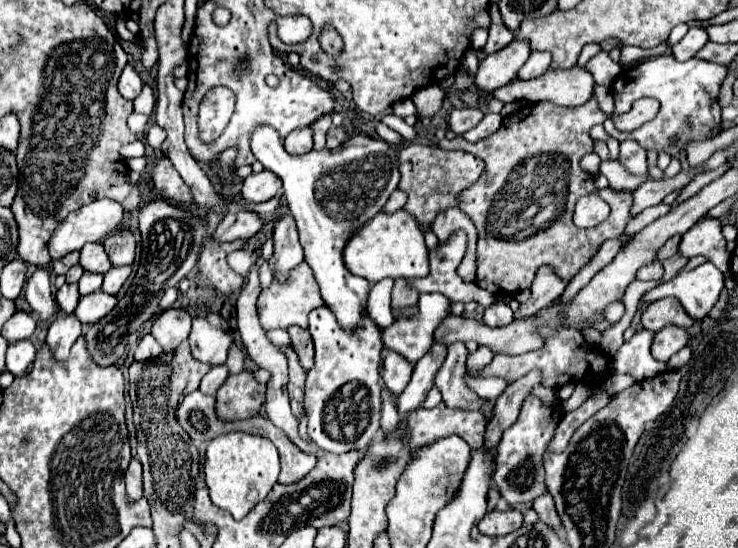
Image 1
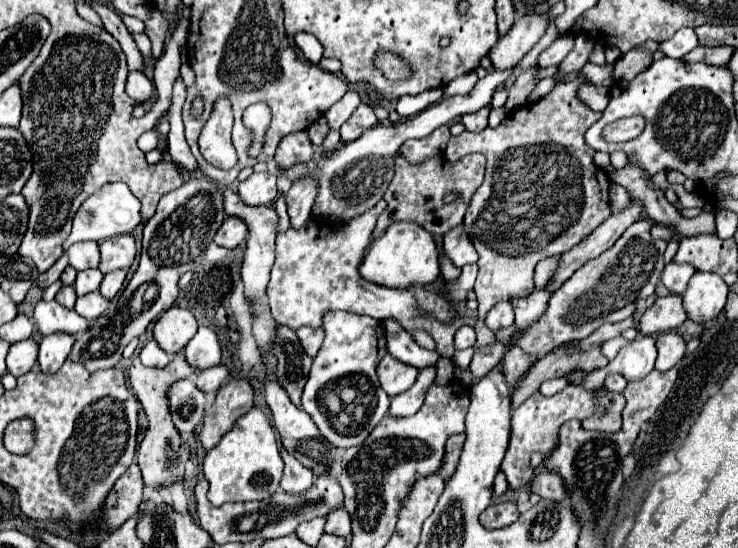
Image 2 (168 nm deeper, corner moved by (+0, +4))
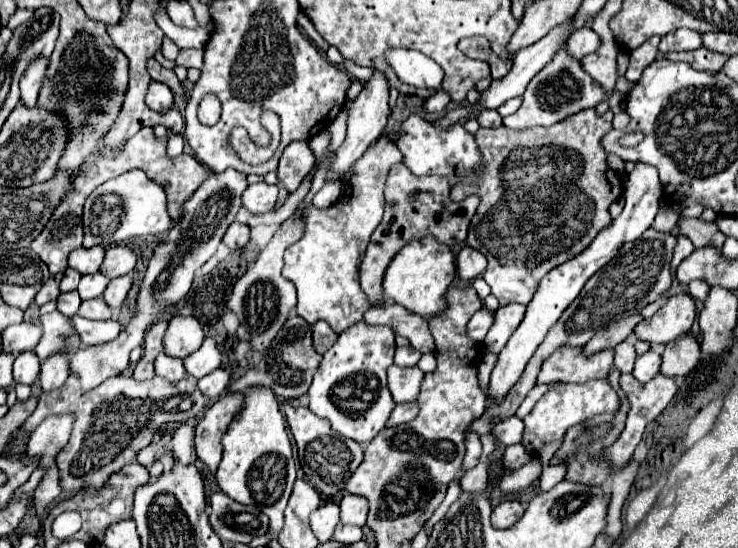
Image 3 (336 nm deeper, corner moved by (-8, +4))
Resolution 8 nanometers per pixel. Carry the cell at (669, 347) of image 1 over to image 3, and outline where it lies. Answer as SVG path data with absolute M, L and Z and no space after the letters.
M682 335L666 345L660 373L666 377L688 375L700 361L700 345L692 335Z

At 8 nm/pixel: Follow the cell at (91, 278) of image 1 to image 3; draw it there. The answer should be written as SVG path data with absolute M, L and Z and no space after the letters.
M94 273L94 275L84 275L80 279L80 285L78 285L78 293L82 299L94 299L94 297L100 297L104 293L104 287L110 283L110 279L102 273Z

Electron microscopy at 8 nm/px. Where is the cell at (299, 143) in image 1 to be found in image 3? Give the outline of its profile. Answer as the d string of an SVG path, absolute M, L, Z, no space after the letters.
M294 141L284 149L284 153L280 157L278 179L292 193L298 189L298 185L304 181L304 177L312 171L314 163L316 163L316 157L314 157L308 141L306 143Z

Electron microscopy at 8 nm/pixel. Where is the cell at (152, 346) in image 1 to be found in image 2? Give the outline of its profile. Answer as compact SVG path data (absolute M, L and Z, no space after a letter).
M150 339L140 351L140 361L146 367L158 367L160 369L160 367L166 367L170 363L170 355L166 351L162 351L154 339Z

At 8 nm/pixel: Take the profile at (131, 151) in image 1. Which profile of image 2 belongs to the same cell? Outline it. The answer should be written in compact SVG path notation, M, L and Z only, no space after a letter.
M154 129L148 131L148 133L144 133L144 135L138 139L138 147L140 147L144 153L156 149L156 145L158 145L158 131L154 131Z

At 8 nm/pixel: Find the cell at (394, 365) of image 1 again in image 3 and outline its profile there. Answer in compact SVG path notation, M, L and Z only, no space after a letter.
M392 365L388 369L388 389L396 403L414 401L420 393L420 383L424 373L418 367L398 367Z

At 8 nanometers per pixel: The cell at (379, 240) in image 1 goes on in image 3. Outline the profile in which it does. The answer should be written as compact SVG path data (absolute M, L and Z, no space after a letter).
M426 235L426 239L422 241L406 243L406 247L402 247L398 255L394 255L390 267L386 267L386 275L382 283L384 297L392 299L394 303L406 307L408 311L420 317L436 315L446 307L444 293L452 283L454 275L456 275L456 267L454 267L452 251L446 245L438 243L432 235Z

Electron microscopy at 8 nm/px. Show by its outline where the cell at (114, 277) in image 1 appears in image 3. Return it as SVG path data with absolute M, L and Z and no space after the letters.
M122 275L122 277L118 277L118 279L112 279L112 281L108 283L104 295L102 295L104 301L106 301L112 309L120 307L120 305L124 303L128 291L130 291L130 285L132 285L132 281L130 281L128 275Z

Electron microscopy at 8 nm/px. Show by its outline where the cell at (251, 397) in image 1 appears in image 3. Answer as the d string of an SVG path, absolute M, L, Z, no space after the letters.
M228 393L220 397L202 417L196 427L196 455L214 473L222 457L222 435L232 423L234 415L242 409L244 393Z

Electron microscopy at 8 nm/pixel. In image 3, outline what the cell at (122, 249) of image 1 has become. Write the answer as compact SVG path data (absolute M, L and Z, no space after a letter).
M116 245L116 247L108 249L106 259L104 259L102 267L100 267L100 273L104 273L106 277L114 279L114 277L132 273L136 263L138 263L138 255L136 255L136 251L132 247Z

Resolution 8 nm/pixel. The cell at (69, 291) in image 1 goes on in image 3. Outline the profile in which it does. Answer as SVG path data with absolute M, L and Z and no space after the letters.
M70 291L70 293L60 293L58 295L58 311L66 317L72 317L78 313L78 307L80 307L80 295L76 291Z

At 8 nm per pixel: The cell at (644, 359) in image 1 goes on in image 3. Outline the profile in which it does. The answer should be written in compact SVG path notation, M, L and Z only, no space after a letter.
M646 351L644 355L638 355L638 359L636 359L636 367L634 367L634 377L638 379L638 381L650 381L656 373L658 373L658 369L660 369L660 363L662 363L662 359L660 359L660 355L656 353L656 351Z

